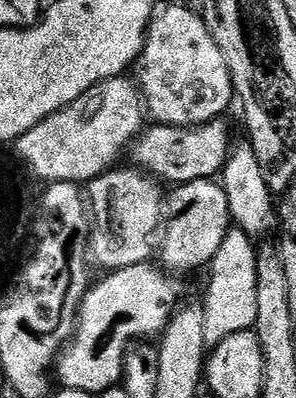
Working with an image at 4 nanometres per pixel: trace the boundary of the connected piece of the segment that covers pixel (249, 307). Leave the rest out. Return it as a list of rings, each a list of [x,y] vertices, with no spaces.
[[[231,228],[222,239],[222,247],[218,247],[218,255],[214,255],[208,273],[208,290],[204,293],[202,304],[204,318],[202,332],[206,335],[209,347],[217,345],[230,335],[238,335],[238,331],[246,331],[255,326],[258,319],[258,271],[256,270],[256,254],[258,252],[253,238],[238,228]]]

